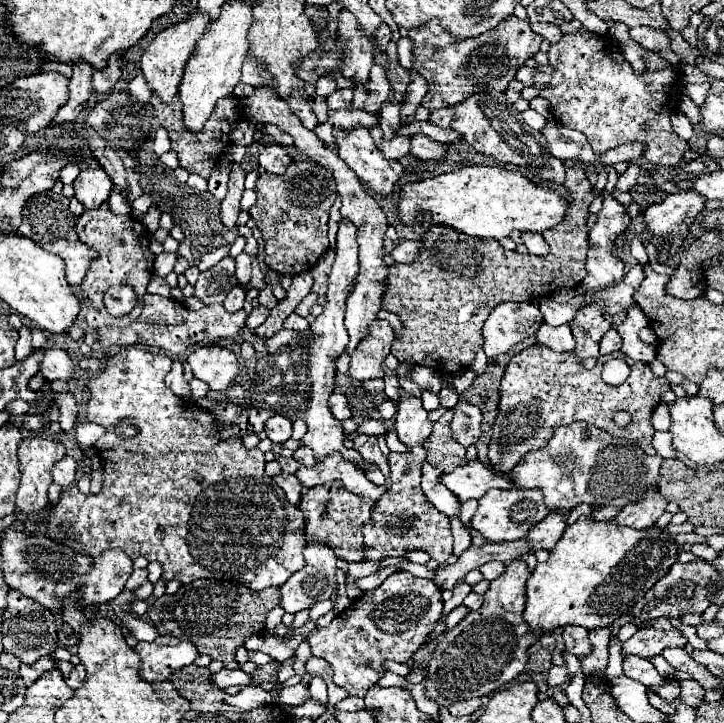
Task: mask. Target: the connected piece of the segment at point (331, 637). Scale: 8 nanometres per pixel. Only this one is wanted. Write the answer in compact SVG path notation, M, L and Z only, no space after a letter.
M392 573L378 589L366 591L360 599L354 599L352 605L334 617L334 621L326 629L312 631L308 635L308 643L312 647L314 657L326 659L334 669L334 683L344 687L348 695L360 695L378 683L384 675L384 661L392 659L398 663L406 663L414 651L424 643L424 639L434 631L436 621L442 615L442 595L440 589L430 579L418 579L412 573Z

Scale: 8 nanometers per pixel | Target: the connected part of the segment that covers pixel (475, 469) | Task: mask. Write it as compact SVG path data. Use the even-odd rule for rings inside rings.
M480 459L456 467L452 473L440 477L442 483L456 493L460 501L480 499L488 489L516 489L512 477L502 471L494 471L492 465L484 465Z

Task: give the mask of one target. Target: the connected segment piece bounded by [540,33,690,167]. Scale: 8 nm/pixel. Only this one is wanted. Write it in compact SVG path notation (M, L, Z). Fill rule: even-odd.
M590 33L564 35L548 51L550 65L562 71L564 83L554 89L540 89L540 97L550 101L558 123L584 133L596 153L606 153L626 143L642 143L646 145L640 155L642 161L666 167L680 165L684 153L690 151L690 143L680 139L670 123L670 115L678 105L676 69L668 65L662 71L646 71L644 77L636 77L622 49L614 45Z

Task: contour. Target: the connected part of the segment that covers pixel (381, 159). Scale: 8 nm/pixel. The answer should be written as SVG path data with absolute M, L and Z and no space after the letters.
M356 127L350 133L336 131L334 135L340 159L358 175L362 183L368 185L368 189L388 197L400 181L404 167L394 159L386 159L384 153L376 149L368 129L364 127Z

